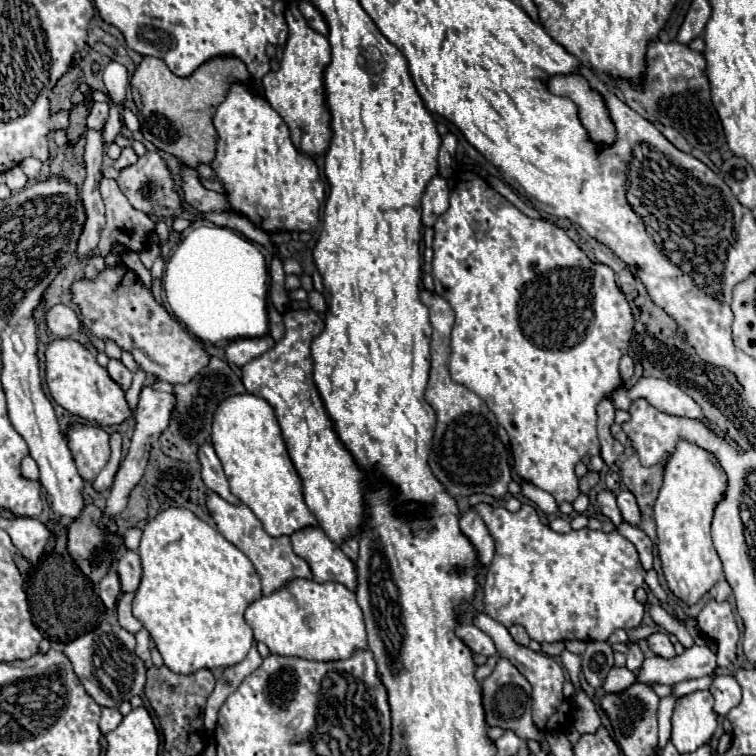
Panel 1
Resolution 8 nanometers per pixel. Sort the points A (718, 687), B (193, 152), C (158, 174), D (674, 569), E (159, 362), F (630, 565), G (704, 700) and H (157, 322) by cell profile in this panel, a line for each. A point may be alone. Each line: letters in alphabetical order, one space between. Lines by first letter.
A
B
C
D
E H
F
G

